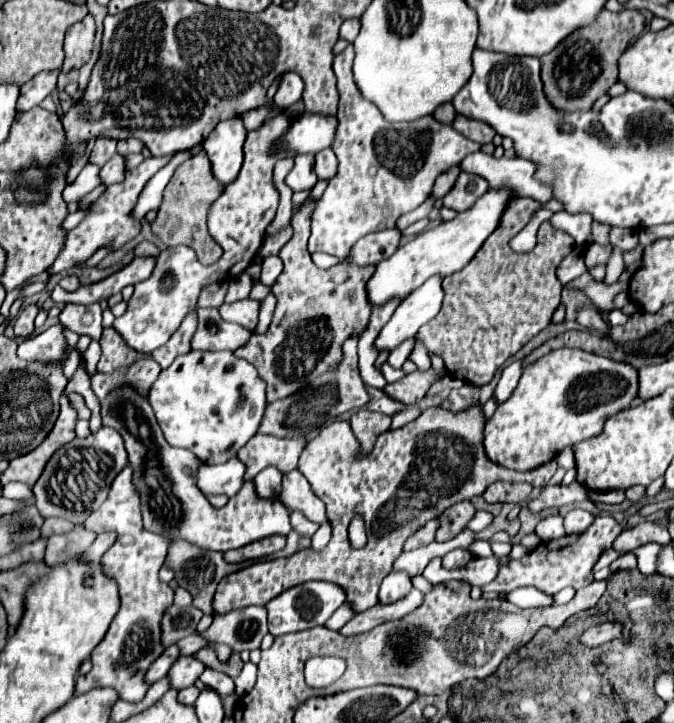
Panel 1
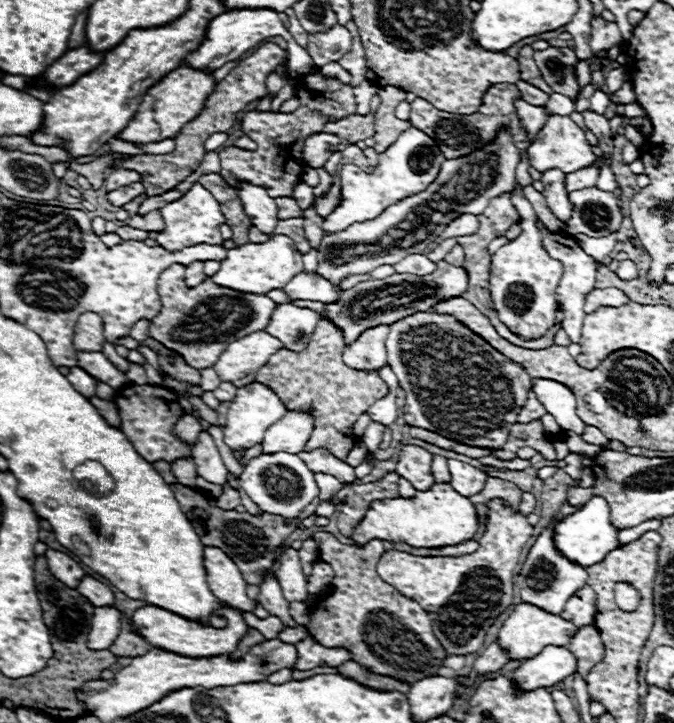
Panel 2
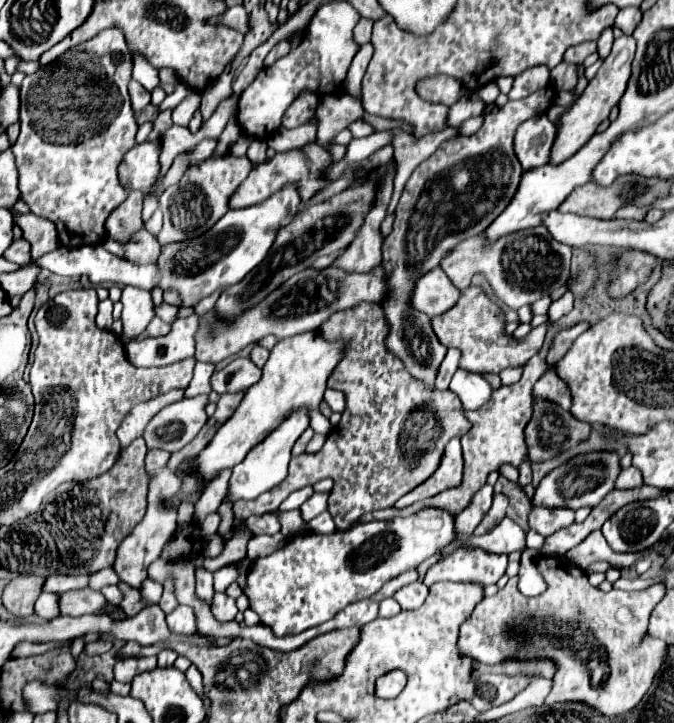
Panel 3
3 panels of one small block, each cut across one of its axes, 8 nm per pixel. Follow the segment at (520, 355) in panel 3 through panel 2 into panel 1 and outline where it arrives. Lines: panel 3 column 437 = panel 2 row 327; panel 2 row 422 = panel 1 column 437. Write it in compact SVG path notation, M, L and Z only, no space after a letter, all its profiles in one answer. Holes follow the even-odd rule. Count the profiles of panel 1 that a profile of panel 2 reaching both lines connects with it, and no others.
M530 198L510 202L502 224L486 244L482 244L474 260L444 278L442 288L446 296L442 310L418 332L428 352L442 356L448 374L460 374L468 384L488 384L510 356L550 324L554 310L560 306L562 284L556 278L556 268L564 256L572 252L574 238L550 222L542 222L538 228L538 244L532 252L518 254L508 246L540 208L542 206Z

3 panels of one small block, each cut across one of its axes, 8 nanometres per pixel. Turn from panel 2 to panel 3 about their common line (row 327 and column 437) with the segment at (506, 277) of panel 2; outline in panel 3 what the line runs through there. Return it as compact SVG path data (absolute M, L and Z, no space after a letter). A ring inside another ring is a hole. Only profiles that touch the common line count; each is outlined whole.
M422 508L414 516L394 518L390 522L372 520L360 522L350 530L334 532L334 534L318 534L318 532L302 532L286 540L286 544L272 552L270 556L258 558L252 562L244 594L250 600L250 608L258 612L260 620L268 624L276 636L286 636L294 632L304 632L312 626L318 626L332 616L336 616L346 604L354 600L364 600L366 596L374 596L378 588L382 588L388 580L396 578L406 570L416 570L426 558L444 550L456 538L454 516L444 512L442 508Z

